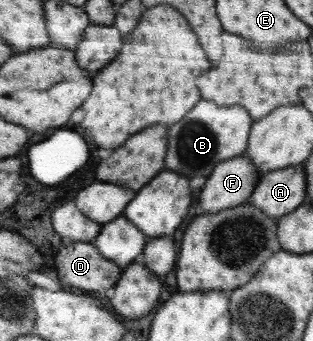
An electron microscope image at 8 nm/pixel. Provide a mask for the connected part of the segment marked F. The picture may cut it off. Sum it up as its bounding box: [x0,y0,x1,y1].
[199,152,257,213]

